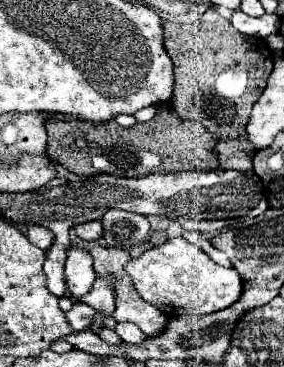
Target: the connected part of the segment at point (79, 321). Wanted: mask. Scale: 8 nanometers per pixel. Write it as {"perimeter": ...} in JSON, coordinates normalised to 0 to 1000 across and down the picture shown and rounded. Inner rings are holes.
{"perimeter":[[[268,820],[254,842],[232,853],[232,869],[261,902],[303,902],[338,864],[352,864],[352,853],[338,853],[331,837],[310,837],[303,826],[282,820]]]}

